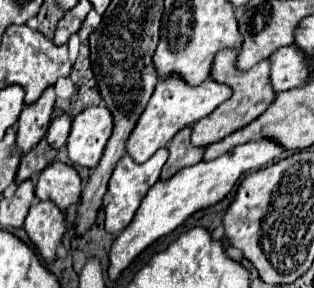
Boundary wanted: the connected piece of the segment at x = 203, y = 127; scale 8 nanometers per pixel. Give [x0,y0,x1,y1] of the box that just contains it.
[192,48,276,146]

